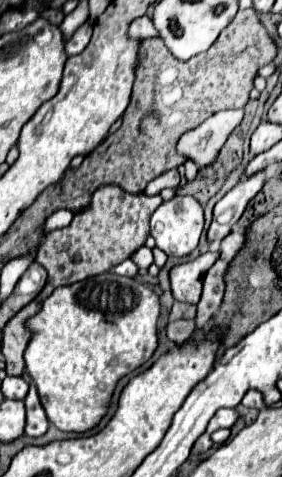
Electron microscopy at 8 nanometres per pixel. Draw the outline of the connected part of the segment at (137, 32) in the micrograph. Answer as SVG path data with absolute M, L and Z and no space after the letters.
M148 16L136 18L134 24L130 24L130 38L152 38L158 35L158 31Z

